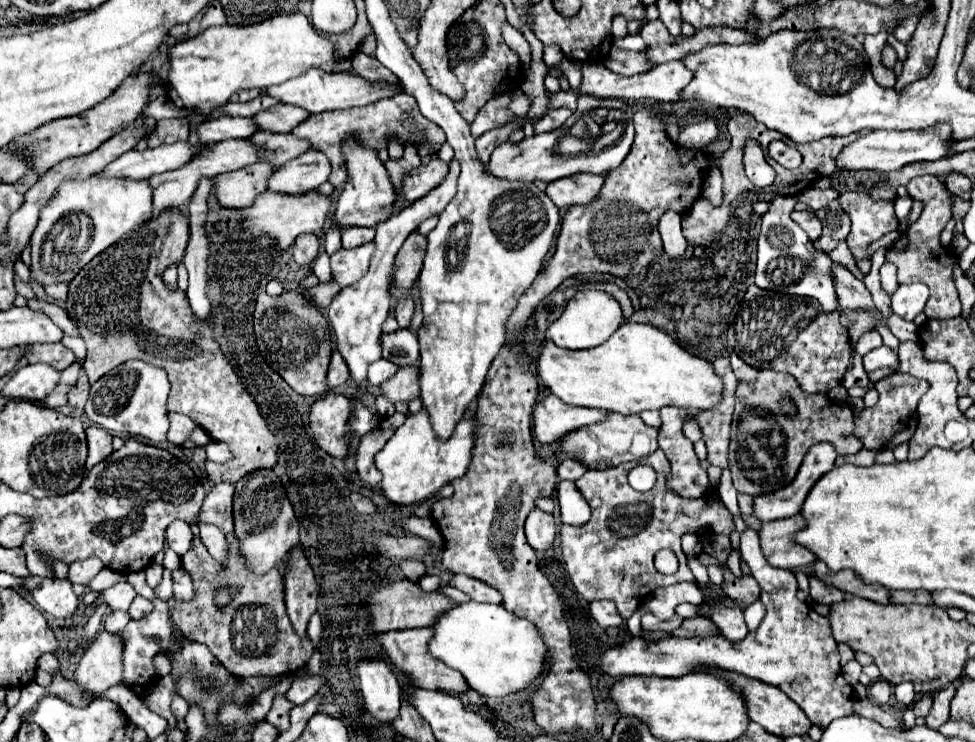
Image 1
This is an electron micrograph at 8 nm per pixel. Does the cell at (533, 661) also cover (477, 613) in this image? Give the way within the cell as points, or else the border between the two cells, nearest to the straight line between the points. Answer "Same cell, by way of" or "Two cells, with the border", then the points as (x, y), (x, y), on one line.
Same cell, by way of (505, 645)

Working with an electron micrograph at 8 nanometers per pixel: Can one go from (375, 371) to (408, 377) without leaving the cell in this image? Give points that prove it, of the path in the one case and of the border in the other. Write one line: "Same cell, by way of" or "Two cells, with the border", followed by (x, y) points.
Two cells, with the border (377, 389), (383, 382), (385, 382), (385, 380), (389, 380), (391, 376), (395, 375), (395, 372), (397, 372), (398, 367)

